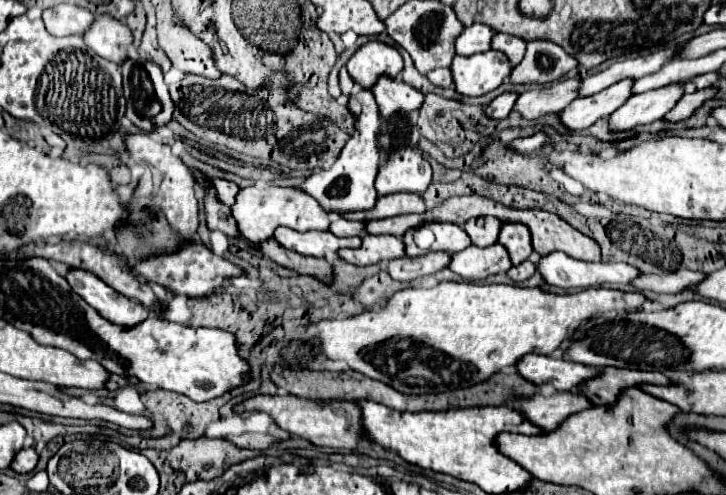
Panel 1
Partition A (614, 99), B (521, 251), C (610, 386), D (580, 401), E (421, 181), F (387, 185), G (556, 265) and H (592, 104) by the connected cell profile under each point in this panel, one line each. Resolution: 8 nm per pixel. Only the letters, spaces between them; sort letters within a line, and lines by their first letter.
A H
B
C
D
E F
G

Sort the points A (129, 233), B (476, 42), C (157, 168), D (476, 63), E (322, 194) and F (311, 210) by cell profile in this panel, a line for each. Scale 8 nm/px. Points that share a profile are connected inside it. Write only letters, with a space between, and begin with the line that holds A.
A C
B
D
E
F

